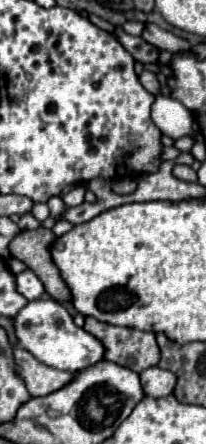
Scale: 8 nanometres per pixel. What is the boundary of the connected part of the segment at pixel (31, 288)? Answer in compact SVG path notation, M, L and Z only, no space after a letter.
M32 270L16 274L16 278L18 278L18 292L24 298L36 300L36 298L40 298L44 294L44 284L40 282L40 278Z

